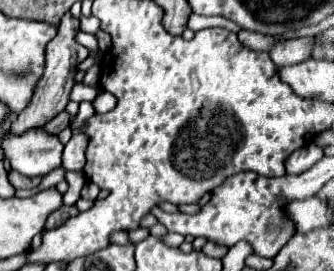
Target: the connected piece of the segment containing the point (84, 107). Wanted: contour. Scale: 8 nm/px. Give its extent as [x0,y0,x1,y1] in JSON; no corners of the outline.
[70,102,94,130]

